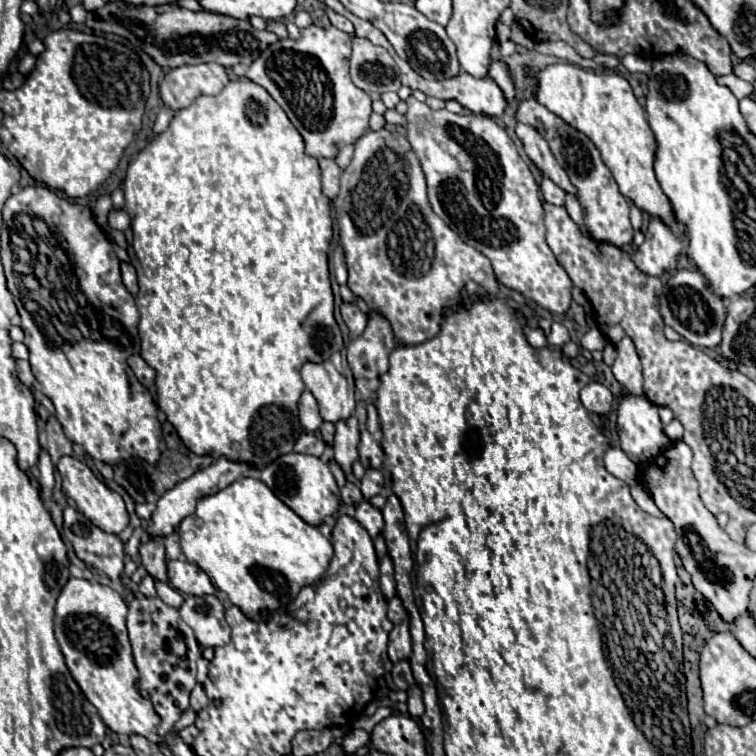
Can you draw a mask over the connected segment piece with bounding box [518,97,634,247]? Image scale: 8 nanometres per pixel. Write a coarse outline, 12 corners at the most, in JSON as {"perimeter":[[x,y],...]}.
{"perimeter":[[534,97],[518,121],[548,139],[592,239],[630,245],[630,205],[584,133]]}

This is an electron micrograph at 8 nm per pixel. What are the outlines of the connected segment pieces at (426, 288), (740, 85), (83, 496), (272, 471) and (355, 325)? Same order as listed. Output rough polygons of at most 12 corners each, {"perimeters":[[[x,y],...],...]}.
{"perimeters":[[[362,135],[334,199],[348,287],[400,343],[490,261],[432,211],[408,139]],[[734,73],[718,77],[738,99],[754,95],[752,83]],[[74,457],[58,461],[62,493],[106,533],[128,525],[118,493]],[[288,453],[258,479],[308,525],[340,509],[330,467]],[[342,303],[340,313],[350,333],[358,337],[366,315],[354,303]]]}

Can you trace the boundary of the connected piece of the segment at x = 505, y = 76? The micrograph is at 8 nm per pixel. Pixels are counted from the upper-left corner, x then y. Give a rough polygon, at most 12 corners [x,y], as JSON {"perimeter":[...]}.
{"perimeter":[[492,59],[488,75],[514,101],[516,89],[508,65]]}

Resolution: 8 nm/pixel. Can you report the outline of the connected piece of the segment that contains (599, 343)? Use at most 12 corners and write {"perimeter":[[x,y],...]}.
{"perimeter":[[592,327],[582,339],[584,349],[604,349],[606,339]]}

